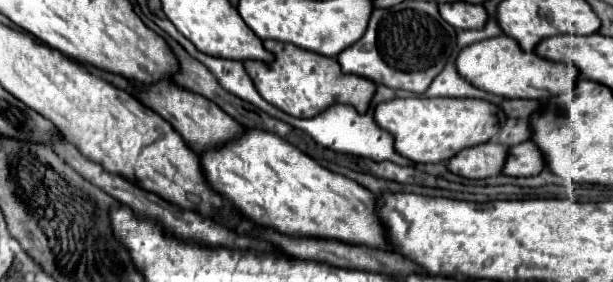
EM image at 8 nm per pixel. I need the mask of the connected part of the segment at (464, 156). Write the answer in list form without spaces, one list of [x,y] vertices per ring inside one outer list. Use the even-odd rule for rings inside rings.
[[[489,140],[487,144],[477,144],[461,150],[451,160],[447,160],[445,166],[449,172],[463,178],[489,178],[501,174],[505,158],[507,146]]]

